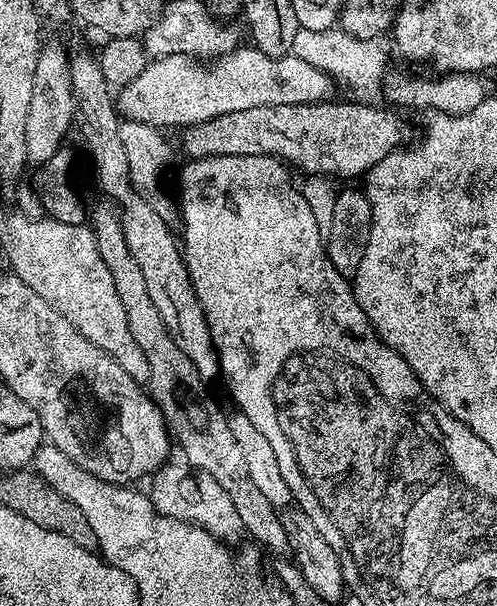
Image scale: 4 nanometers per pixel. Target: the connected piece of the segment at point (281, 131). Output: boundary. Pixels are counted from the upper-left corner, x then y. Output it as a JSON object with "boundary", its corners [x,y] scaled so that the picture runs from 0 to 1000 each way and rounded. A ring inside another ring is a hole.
{"boundary":[[[728,165],[672,167],[523,175],[445,188],[372,210],[364,216],[366,248],[382,264],[545,254],[586,276],[618,281],[618,289],[662,290],[672,297],[734,289],[807,236],[801,233],[815,224],[817,208],[791,188],[791,180],[736,175],[744,172]]]}

